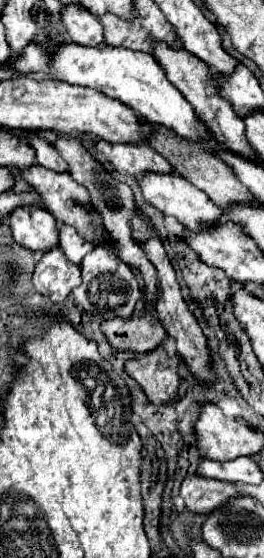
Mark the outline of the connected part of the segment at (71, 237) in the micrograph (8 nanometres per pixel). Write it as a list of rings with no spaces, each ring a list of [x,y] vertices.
[[[61,226],[59,228],[59,248],[73,264],[79,264],[83,260],[83,256],[93,250],[93,244],[89,244],[85,238],[81,238],[75,228]]]

